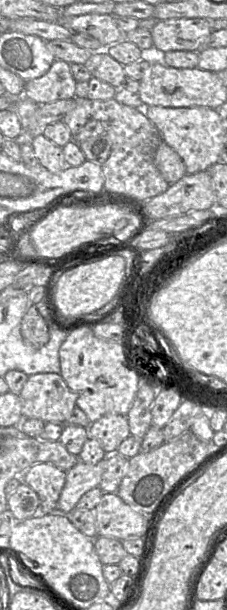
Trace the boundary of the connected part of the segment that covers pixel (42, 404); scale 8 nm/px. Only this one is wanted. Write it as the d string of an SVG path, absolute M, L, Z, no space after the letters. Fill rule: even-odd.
M60 374L30 375L20 394L23 419L65 424L76 406L76 394Z

